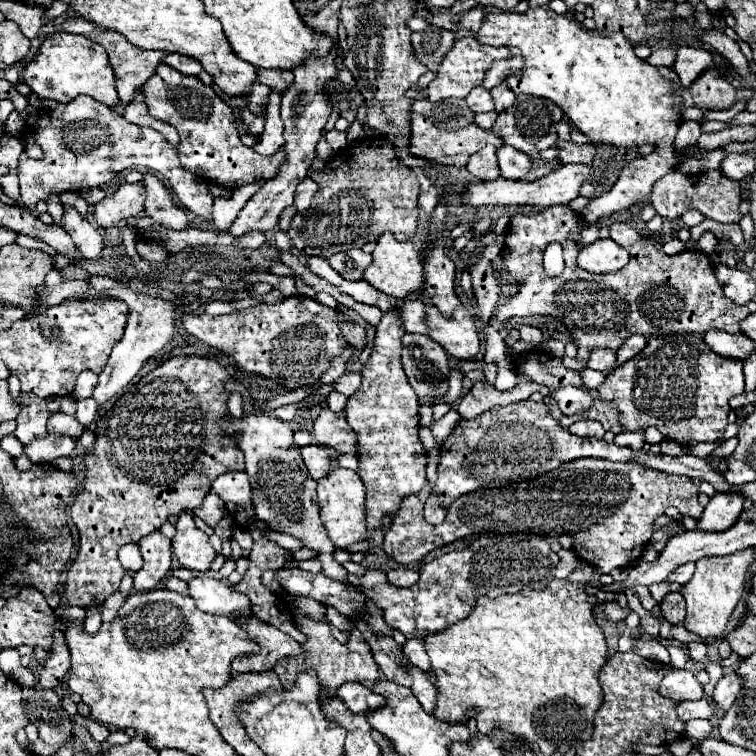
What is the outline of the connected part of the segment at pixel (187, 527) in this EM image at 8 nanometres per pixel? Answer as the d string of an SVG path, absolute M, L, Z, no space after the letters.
M181 512L179 522L175 524L177 534L173 538L173 552L179 562L189 570L209 570L215 560L215 550L209 544L209 536L197 530L191 512Z

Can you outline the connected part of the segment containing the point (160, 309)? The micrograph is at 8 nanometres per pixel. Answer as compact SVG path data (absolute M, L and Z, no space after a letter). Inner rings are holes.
M89 276L87 278L89 284L93 286L93 290L101 296L111 296L111 298L119 298L129 306L129 316L127 316L127 326L125 326L125 334L121 338L121 342L113 348L113 354L109 356L107 366L103 368L103 372L99 374L99 384L95 386L93 398L97 404L105 404L109 398L113 398L115 394L119 394L133 378L135 374L141 370L141 366L153 356L157 354L165 344L169 344L173 340L175 334L175 320L177 320L177 306L173 302L163 302L157 298L151 298L143 292L133 292L129 288L123 288L117 280L107 278L107 276Z

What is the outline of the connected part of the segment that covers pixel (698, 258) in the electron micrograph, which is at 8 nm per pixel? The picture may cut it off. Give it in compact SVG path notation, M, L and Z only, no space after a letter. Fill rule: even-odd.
M549 206L541 212L537 212L535 216L515 214L511 218L507 234L505 234L503 260L505 260L505 264L509 264L509 274L513 278L519 278L519 292L513 298L509 298L509 302L505 302L501 308L497 308L495 318L499 322L503 322L505 318L513 318L513 316L539 316L539 314L557 318L573 336L573 340L579 348L577 358L585 358L585 360L587 360L591 348L605 346L605 348L617 350L631 334L643 334L649 338L649 336L659 336L659 334L663 336L663 334L671 334L671 332L703 334L713 328L723 330L723 332L731 332L731 334L741 332L739 322L749 314L749 310L747 310L747 306L739 306L739 304L727 300L727 296L723 296L723 290L719 288L711 260L703 252L687 250L677 256L667 256L663 250L655 248L651 242L641 238L641 256L629 256L629 264L621 272L597 276L597 274L583 272L575 262L577 252L579 252L579 244L573 242L569 236L577 234L577 232L581 232L577 228L577 214L569 206ZM551 242L559 242L565 252L565 270L557 278L549 278L543 270L543 252L545 252L547 244L551 244ZM601 290L611 292L611 310L599 310L599 292Z

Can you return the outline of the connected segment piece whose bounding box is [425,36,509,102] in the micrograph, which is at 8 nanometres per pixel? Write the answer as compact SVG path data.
M471 36L457 38L453 48L443 56L441 66L437 70L437 78L425 88L427 98L431 102L439 102L439 100L445 100L445 98L465 98L475 86L481 86L485 70L489 68L489 64L497 58L507 58L507 56L509 56L509 50L505 46L501 46L501 48L485 46L485 44L479 44Z

